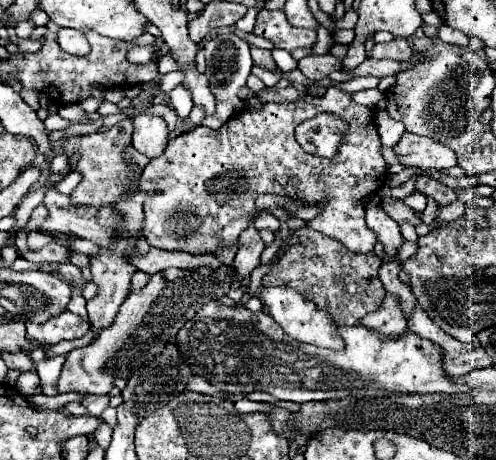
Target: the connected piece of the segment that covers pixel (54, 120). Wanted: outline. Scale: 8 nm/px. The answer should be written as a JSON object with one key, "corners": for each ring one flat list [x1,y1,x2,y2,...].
{"corners":[[50,114,48,118,46,118,46,128,48,128,48,132,52,132,52,130,66,130,66,128,70,128,74,122,68,122,68,120,64,120,64,118,60,118,58,114]]}

